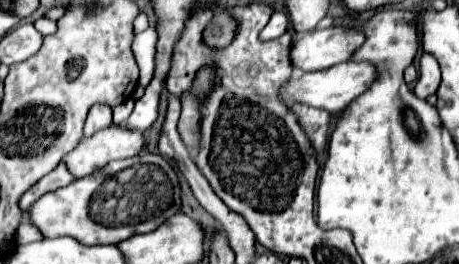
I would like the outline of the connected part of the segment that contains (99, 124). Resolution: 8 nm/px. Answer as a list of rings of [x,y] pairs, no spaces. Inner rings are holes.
[[[92,105],[84,123],[84,135],[90,137],[92,133],[106,129],[112,125],[112,107],[110,105]]]

